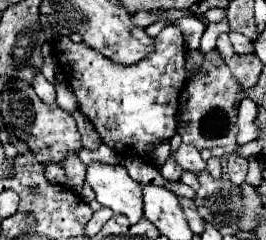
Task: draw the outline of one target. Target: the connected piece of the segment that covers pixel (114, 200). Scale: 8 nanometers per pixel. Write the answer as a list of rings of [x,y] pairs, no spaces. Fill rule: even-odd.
[[[92,164],[86,172],[86,182],[96,192],[96,200],[110,208],[114,214],[122,214],[130,224],[136,224],[142,216],[142,186],[134,182],[124,166]]]

